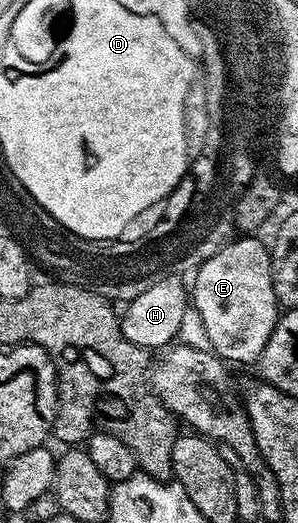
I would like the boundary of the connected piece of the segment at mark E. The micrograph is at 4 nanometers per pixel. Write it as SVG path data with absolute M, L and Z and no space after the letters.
M242 236L229 243L206 260L197 269L196 282L189 290L189 302L200 313L205 326L209 344L214 353L225 356L228 363L258 363L261 352L265 352L265 344L269 344L269 336L273 336L273 328L279 323L281 307L273 292L273 276L271 275L271 251L263 253L262 243L255 236Z

